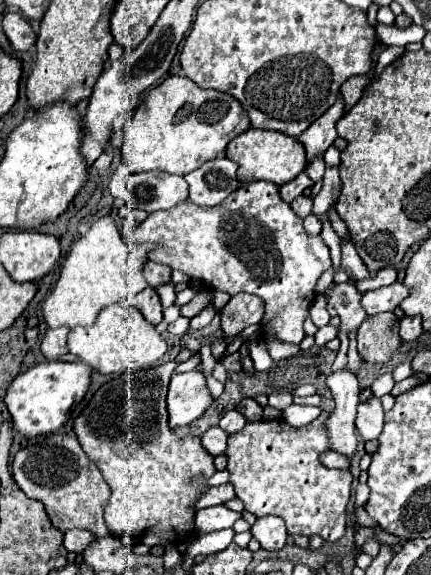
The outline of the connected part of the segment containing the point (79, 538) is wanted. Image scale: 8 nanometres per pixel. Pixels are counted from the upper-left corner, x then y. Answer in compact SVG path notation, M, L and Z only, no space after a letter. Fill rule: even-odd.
M73 529L68 530L64 533L64 547L74 551L74 553L82 553L82 549L86 549L86 545L96 539L92 533L86 533L84 530Z

